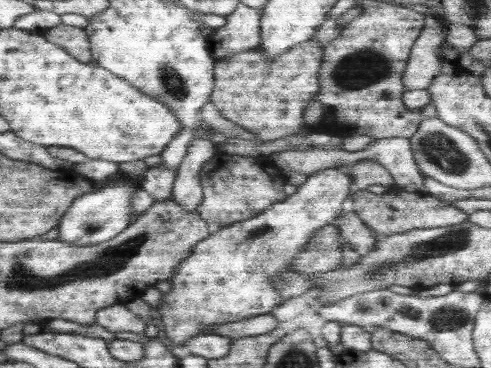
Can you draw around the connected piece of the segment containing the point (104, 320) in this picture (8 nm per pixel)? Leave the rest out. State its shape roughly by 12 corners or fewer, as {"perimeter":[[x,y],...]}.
{"perimeter":[[126,303],[100,308],[95,323],[112,334],[142,335],[147,323]]}

